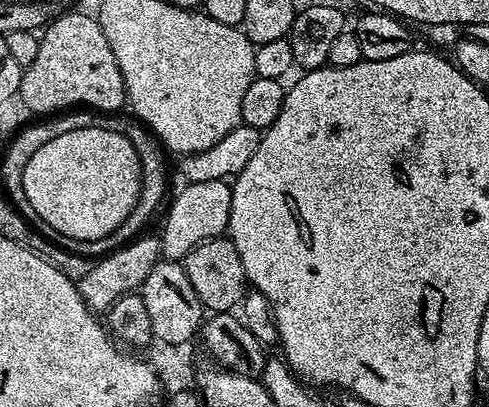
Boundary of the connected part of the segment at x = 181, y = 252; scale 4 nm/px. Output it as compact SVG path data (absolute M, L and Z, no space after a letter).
M218 178L217 180L201 180L188 182L183 191L170 199L166 207L167 219L163 222L161 233L161 254L167 260L182 260L197 244L210 238L218 238L228 233L227 225L231 215L231 187L230 181Z

